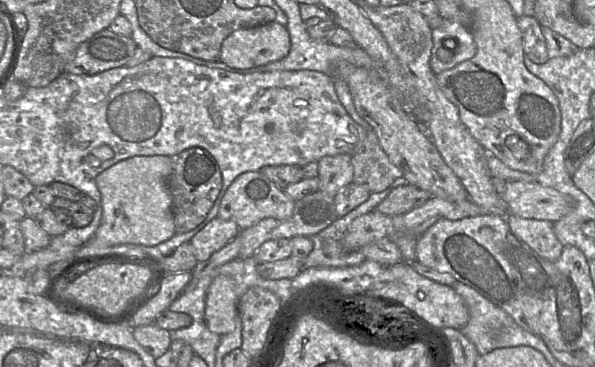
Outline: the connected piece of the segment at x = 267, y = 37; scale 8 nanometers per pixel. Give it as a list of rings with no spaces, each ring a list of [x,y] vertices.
[[[272,21],[231,33],[222,43],[219,59],[233,68],[249,69],[285,58],[290,47],[287,28]]]

